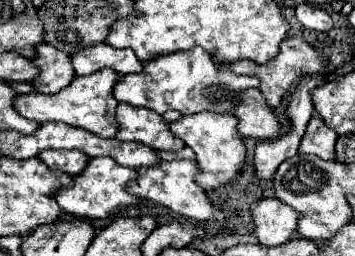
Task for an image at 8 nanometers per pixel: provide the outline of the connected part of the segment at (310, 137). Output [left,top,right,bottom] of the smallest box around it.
[300,117,338,161]

